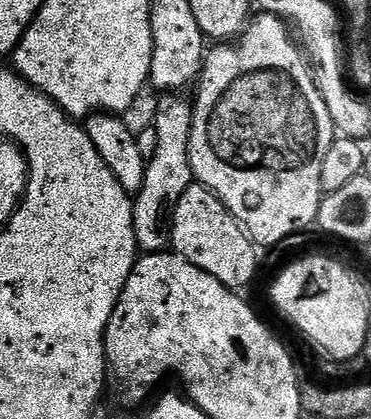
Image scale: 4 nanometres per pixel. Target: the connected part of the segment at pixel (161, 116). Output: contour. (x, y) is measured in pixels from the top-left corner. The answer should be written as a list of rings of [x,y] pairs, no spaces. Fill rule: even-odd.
[[[184,96],[161,98],[164,99],[156,106],[154,123],[158,144],[154,148],[154,156],[147,159],[146,180],[142,180],[142,188],[134,195],[132,204],[136,244],[144,252],[160,252],[169,245],[172,211],[176,209],[178,200],[182,200],[182,192],[186,192],[186,188],[194,182],[188,159],[193,103],[189,99],[187,102]]]

